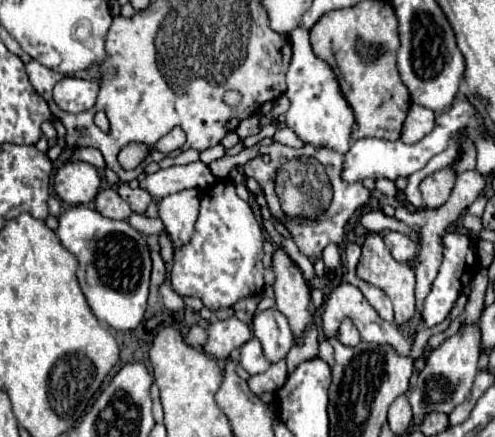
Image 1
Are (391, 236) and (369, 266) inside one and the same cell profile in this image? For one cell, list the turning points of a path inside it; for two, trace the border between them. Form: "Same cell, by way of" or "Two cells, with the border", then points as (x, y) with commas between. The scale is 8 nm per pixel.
Two cells, with the border (383, 234), (384, 243), (392, 252), (394, 259), (400, 260), (404, 263), (408, 263), (408, 265), (412, 265), (413, 269), (415, 269)

